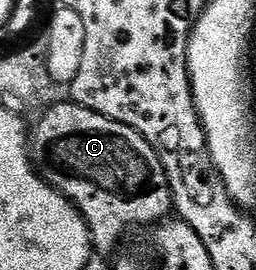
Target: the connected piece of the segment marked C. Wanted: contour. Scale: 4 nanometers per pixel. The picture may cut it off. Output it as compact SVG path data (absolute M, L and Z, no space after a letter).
M73 102L65 103L66 104L55 103L53 106L47 107L45 111L41 113L41 116L43 115L42 121L40 121L35 128L33 125L32 128L32 139L28 144L30 155L38 175L41 176L46 183L51 184L61 196L66 196L78 207L79 214L86 219L86 225L90 228L90 238L93 247L97 249L97 251L99 248L102 252L112 251L111 253L113 253L115 249L123 243L122 235L124 235L129 228L134 228L137 224L146 224L142 226L154 226L159 222L165 221L167 217L171 215L172 209L174 208L174 196L170 193L170 180L166 177L166 171L162 165L162 158L159 156L158 151L154 149L136 129L124 126L112 118L104 118L104 114L96 114L92 110L88 110L79 104Z

